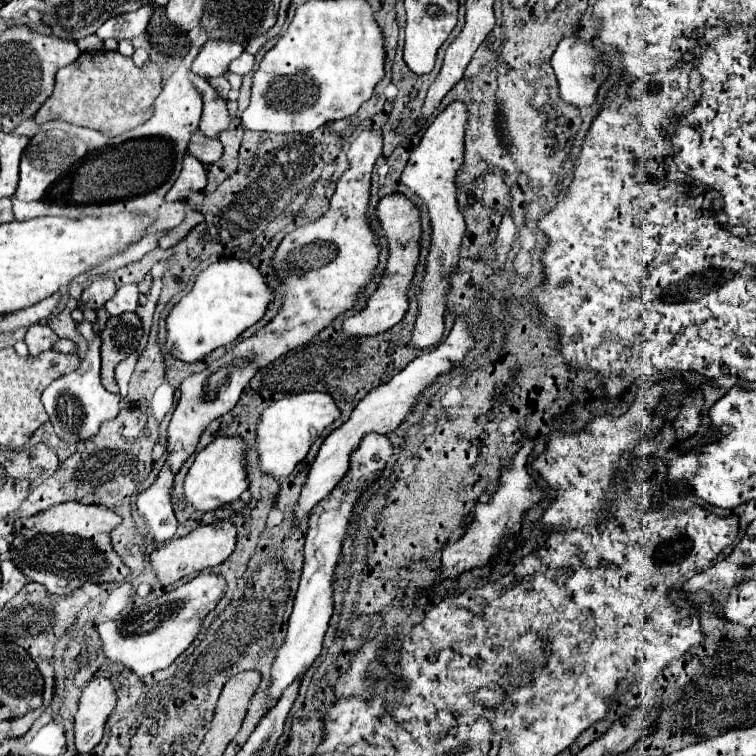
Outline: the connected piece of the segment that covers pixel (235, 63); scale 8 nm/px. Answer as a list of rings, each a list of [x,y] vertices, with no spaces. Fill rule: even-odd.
[[[242,52],[242,56],[238,56],[236,60],[232,60],[232,62],[230,62],[228,72],[234,72],[234,74],[244,76],[244,74],[248,74],[252,68],[254,68],[254,56],[252,56],[252,54]]]

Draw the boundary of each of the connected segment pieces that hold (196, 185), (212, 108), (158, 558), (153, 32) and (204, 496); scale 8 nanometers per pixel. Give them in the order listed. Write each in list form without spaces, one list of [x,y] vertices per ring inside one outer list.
[[[186,154],[184,156],[184,166],[182,172],[176,180],[176,184],[170,188],[170,192],[166,194],[168,202],[176,202],[176,200],[186,200],[192,192],[200,192],[206,186],[206,166],[200,164],[200,160],[196,160],[194,156]]]
[[[190,74],[190,80],[198,86],[198,90],[202,94],[202,100],[204,100],[204,112],[202,112],[202,120],[200,120],[200,130],[206,136],[214,138],[222,130],[226,130],[228,124],[230,124],[226,102],[214,92],[214,88],[206,82],[206,78],[196,78],[194,74]]]
[[[220,520],[210,526],[198,526],[188,536],[176,538],[176,540],[170,540],[170,542],[158,546],[150,554],[150,570],[154,570],[158,582],[166,588],[192,572],[220,566],[232,554],[234,546],[236,546],[236,528],[230,522]]]
[[[162,6],[154,10],[148,22],[146,34],[148,34],[148,42],[152,44],[152,48],[162,56],[180,56],[182,48],[190,48],[188,34],[180,30],[178,26],[170,24]]]
[[[218,438],[210,442],[200,454],[196,454],[196,460],[184,478],[186,504],[194,506],[194,510],[204,514],[238,500],[240,494],[248,488],[242,450],[244,450],[244,442],[240,438]]]

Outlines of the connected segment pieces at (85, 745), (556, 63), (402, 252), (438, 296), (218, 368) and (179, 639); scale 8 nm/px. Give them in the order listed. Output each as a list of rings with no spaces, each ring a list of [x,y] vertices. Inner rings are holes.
[[[94,678],[80,694],[78,712],[74,716],[74,750],[80,754],[90,752],[104,732],[104,722],[114,710],[116,694],[112,680]]]
[[[564,38],[554,56],[552,56],[552,68],[556,72],[558,78],[558,86],[560,86],[560,100],[564,104],[572,104],[576,108],[584,108],[590,106],[596,100],[596,92],[604,80],[606,68],[598,62],[598,50],[580,42],[578,38]],[[596,76],[596,78],[594,78]]]
[[[392,194],[392,196],[382,198],[376,206],[376,218],[378,218],[384,238],[388,242],[388,260],[386,260],[386,270],[382,274],[382,280],[380,280],[378,288],[368,296],[364,310],[360,310],[358,314],[354,314],[350,318],[344,318],[342,330],[346,336],[354,336],[354,338],[380,334],[402,320],[404,312],[408,310],[406,292],[408,292],[410,280],[414,276],[414,268],[418,262],[418,252],[420,252],[420,246],[418,246],[420,214],[410,200],[406,200],[402,194]]]
[[[462,102],[450,104],[444,112],[436,116],[436,120],[424,132],[420,144],[412,150],[410,160],[402,172],[402,184],[406,184],[414,194],[418,194],[428,210],[430,226],[432,226],[432,240],[426,258],[424,280],[420,284],[420,292],[416,296],[418,302],[418,316],[408,338],[408,346],[416,350],[424,350],[428,346],[436,346],[444,336],[444,302],[448,292],[448,272],[458,260],[458,246],[466,232],[464,218],[456,204],[456,172],[462,164],[464,154],[464,124],[466,124],[466,108]]]
[[[362,130],[346,152],[350,166],[336,182],[328,212],[286,234],[270,260],[272,270],[280,276],[284,286],[280,312],[254,336],[238,342],[230,352],[226,352],[224,358],[212,362],[206,370],[192,374],[182,382],[182,396],[168,424],[168,460],[164,462],[154,484],[136,496],[138,514],[148,526],[148,534],[156,544],[170,540],[176,532],[170,488],[180,466],[196,450],[200,434],[206,430],[206,426],[236,406],[244,386],[260,368],[274,362],[282,354],[310,342],[338,314],[350,310],[360,288],[370,282],[378,264],[380,248],[374,232],[366,226],[364,212],[370,196],[370,174],[380,156],[382,136],[372,130]],[[284,272],[288,274],[284,276]]]
[[[200,574],[188,584],[162,594],[160,598],[134,608],[130,614],[120,616],[98,626],[102,654],[136,676],[146,676],[156,670],[168,668],[178,654],[182,654],[196,638],[202,618],[214,610],[218,600],[226,592],[226,582],[216,574]]]

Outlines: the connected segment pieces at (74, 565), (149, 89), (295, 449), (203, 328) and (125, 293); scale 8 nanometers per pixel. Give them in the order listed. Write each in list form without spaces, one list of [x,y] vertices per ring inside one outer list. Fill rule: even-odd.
[[[64,502],[48,508],[46,512],[34,514],[30,518],[18,518],[14,522],[14,540],[10,544],[10,560],[16,568],[30,580],[42,584],[52,594],[70,594],[72,590],[80,588],[84,582],[120,582],[130,574],[130,568],[122,564],[118,554],[110,546],[110,530],[118,526],[122,518],[114,514],[110,508],[96,506],[96,504],[80,504],[80,502]]]
[[[86,50],[66,68],[56,74],[56,88],[52,96],[36,112],[38,124],[48,120],[64,120],[76,126],[98,130],[106,136],[124,134],[144,124],[154,112],[154,100],[162,90],[162,70],[158,62],[148,60],[138,68],[132,58],[120,52]]]
[[[300,392],[284,396],[282,400],[268,406],[256,424],[256,452],[260,472],[274,480],[286,478],[296,468],[296,464],[304,460],[312,442],[338,418],[338,414],[340,412],[334,400],[324,392]]]
[[[220,260],[196,276],[192,290],[172,306],[166,318],[166,342],[168,354],[182,362],[198,362],[212,350],[228,346],[246,328],[256,324],[274,294],[264,276],[250,264],[240,260]]]
[[[124,284],[118,288],[114,298],[106,302],[106,310],[110,316],[118,316],[122,312],[134,312],[138,306],[138,288],[136,284]]]

